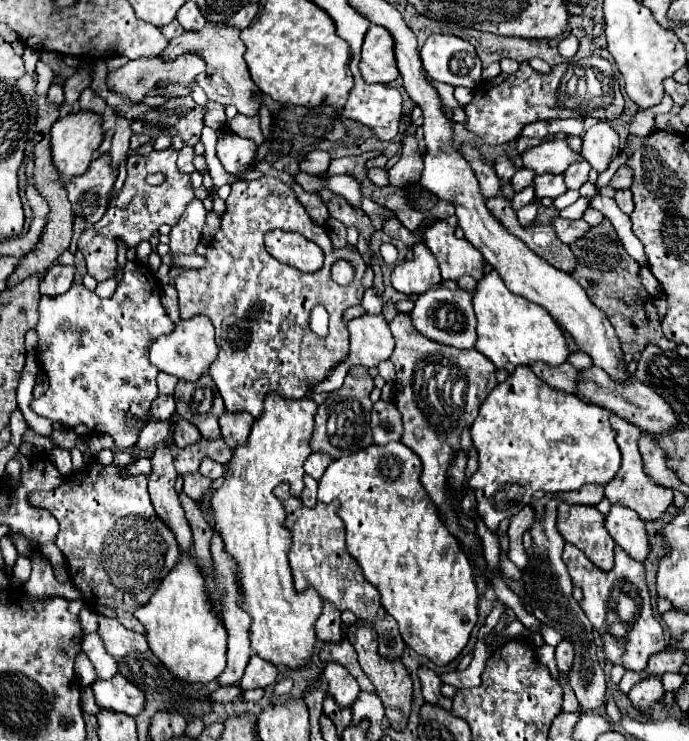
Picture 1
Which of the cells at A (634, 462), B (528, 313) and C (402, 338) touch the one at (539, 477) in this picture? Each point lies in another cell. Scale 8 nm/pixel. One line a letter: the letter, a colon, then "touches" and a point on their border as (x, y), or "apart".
A: touches (617, 446)
B: touches (518, 366)
C: touches (481, 404)

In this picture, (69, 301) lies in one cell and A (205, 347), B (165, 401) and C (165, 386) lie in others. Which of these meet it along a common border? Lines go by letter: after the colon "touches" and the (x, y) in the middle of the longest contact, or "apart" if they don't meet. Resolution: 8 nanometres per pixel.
A: touches (151, 345)
B: touches (151, 405)
C: touches (156, 383)

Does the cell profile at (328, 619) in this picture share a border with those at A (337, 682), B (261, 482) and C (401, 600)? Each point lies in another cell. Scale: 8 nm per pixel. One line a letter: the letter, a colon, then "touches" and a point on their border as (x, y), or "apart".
A: apart
B: touches (316, 620)
C: apart

